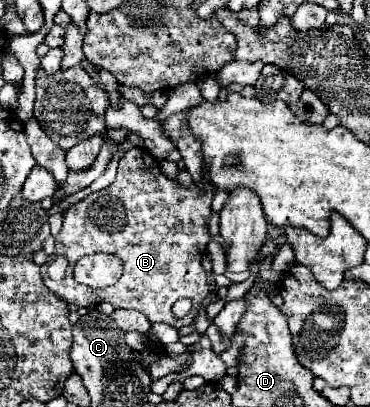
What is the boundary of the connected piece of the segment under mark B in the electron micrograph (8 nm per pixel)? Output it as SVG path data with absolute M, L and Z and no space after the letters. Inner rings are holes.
M131 148L119 160L117 180L99 192L85 196L81 202L63 210L63 228L55 238L55 254L69 260L67 276L61 282L53 282L47 276L47 262L41 266L45 286L67 304L97 306L109 302L115 308L141 310L149 322L165 322L173 328L193 324L201 302L209 294L207 274L203 270L203 256L209 244L209 216L215 186L209 180L201 180L203 188L193 180L191 186L179 184L179 180L167 178L159 164L145 148ZM107 252L123 260L123 276L109 288L89 288L77 284L73 268L85 254ZM179 298L193 302L191 312L177 320L171 306Z

